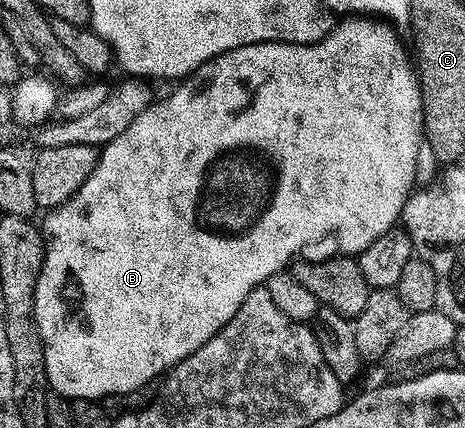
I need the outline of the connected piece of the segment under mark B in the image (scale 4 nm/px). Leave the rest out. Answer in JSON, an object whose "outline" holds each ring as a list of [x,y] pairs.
{"outline":[[[358,22],[339,23],[323,40],[318,41],[316,44],[303,45],[285,44],[284,42],[260,42],[259,44],[240,46],[236,50],[228,50],[224,54],[212,58],[207,64],[200,65],[198,69],[185,77],[184,82],[179,83],[175,88],[178,89],[171,96],[166,96],[163,100],[155,99],[140,114],[136,114],[136,118],[132,118],[132,126],[128,126],[128,130],[124,130],[124,134],[120,134],[112,143],[105,145],[101,149],[98,164],[92,170],[92,174],[88,174],[84,186],[80,186],[80,190],[76,190],[76,194],[72,194],[72,198],[68,198],[58,208],[49,209],[45,213],[46,221],[41,221],[40,231],[44,237],[44,255],[42,258],[42,268],[38,271],[36,290],[34,291],[34,320],[38,324],[40,338],[44,346],[46,384],[49,387],[54,387],[51,389],[57,395],[65,396],[69,401],[101,401],[103,396],[128,394],[140,386],[157,381],[159,377],[176,367],[184,358],[188,358],[188,354],[200,350],[200,346],[204,346],[204,342],[208,342],[208,338],[212,338],[220,329],[228,326],[232,314],[236,314],[236,310],[240,310],[244,298],[248,298],[248,294],[252,294],[252,290],[263,287],[268,278],[272,278],[278,272],[283,271],[299,253],[303,260],[328,260],[331,256],[357,257],[359,252],[362,252],[368,246],[372,246],[372,242],[376,242],[376,238],[380,238],[380,234],[384,234],[389,228],[393,228],[399,223],[402,207],[406,205],[406,199],[408,199],[412,189],[415,187],[415,152],[418,149],[422,132],[422,89],[416,81],[413,71],[411,69],[409,71],[406,68],[406,64],[402,58],[402,52],[397,48],[393,38],[384,29],[378,28],[374,24],[360,24]]]}

